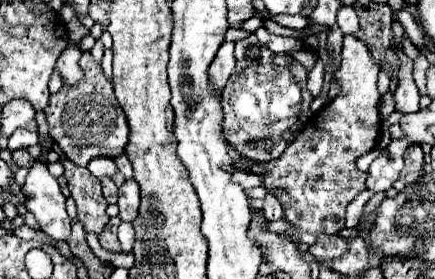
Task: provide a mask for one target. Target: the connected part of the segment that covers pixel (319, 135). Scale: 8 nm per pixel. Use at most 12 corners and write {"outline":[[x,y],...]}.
{"outline":[[345,36],[339,94],[277,160],[243,168],[289,194],[313,244],[366,188],[355,162],[381,136],[377,74]]}

